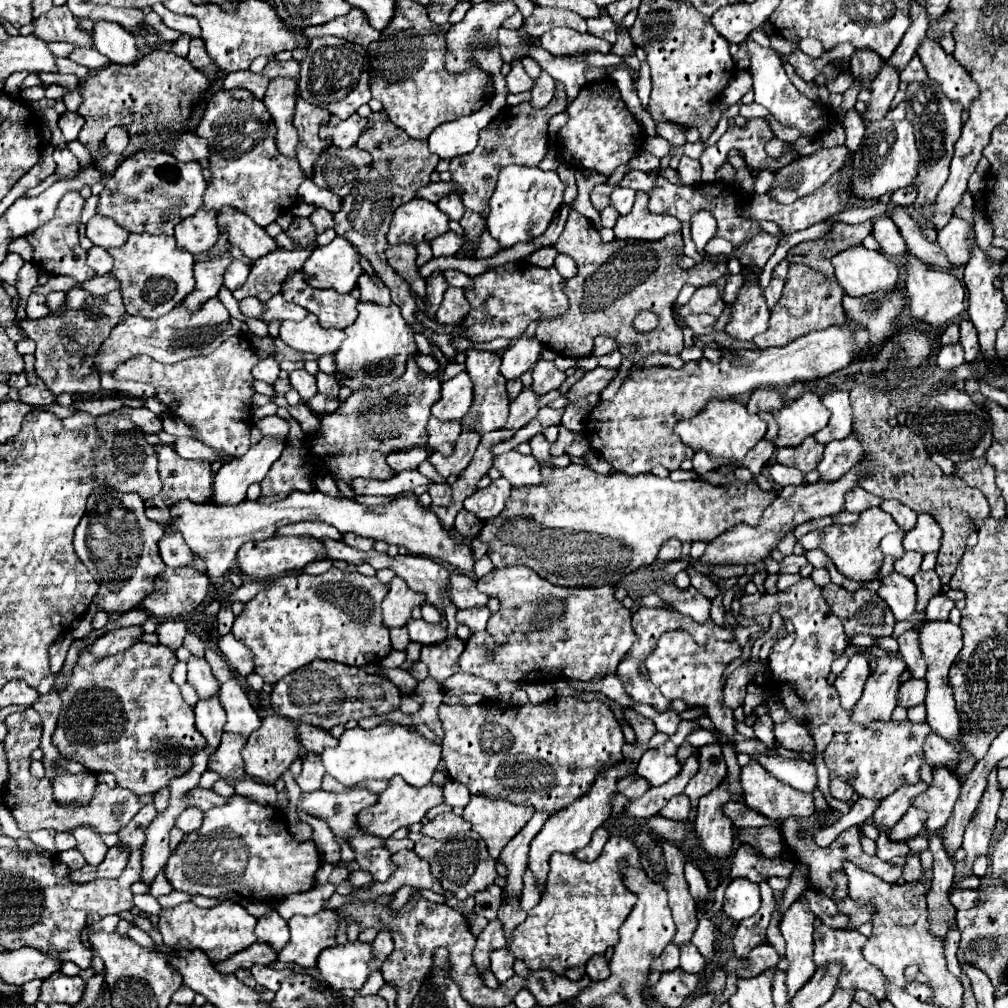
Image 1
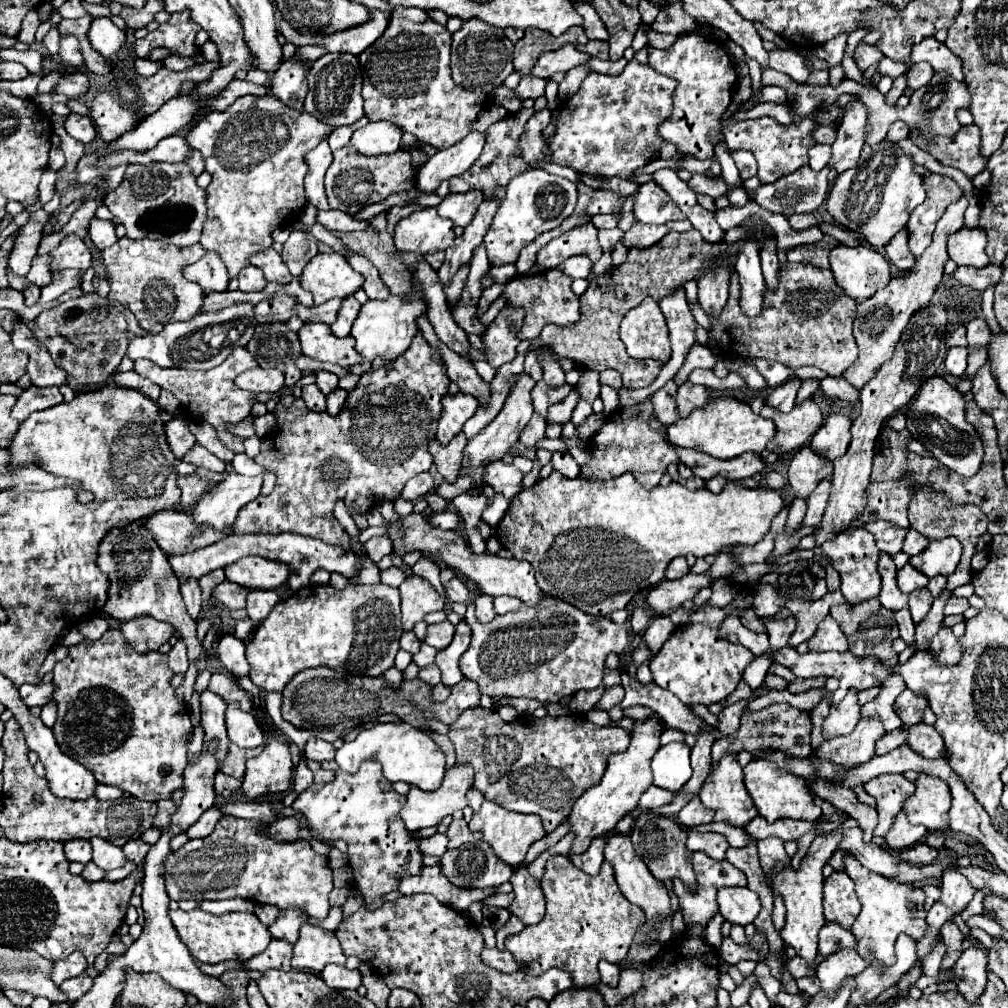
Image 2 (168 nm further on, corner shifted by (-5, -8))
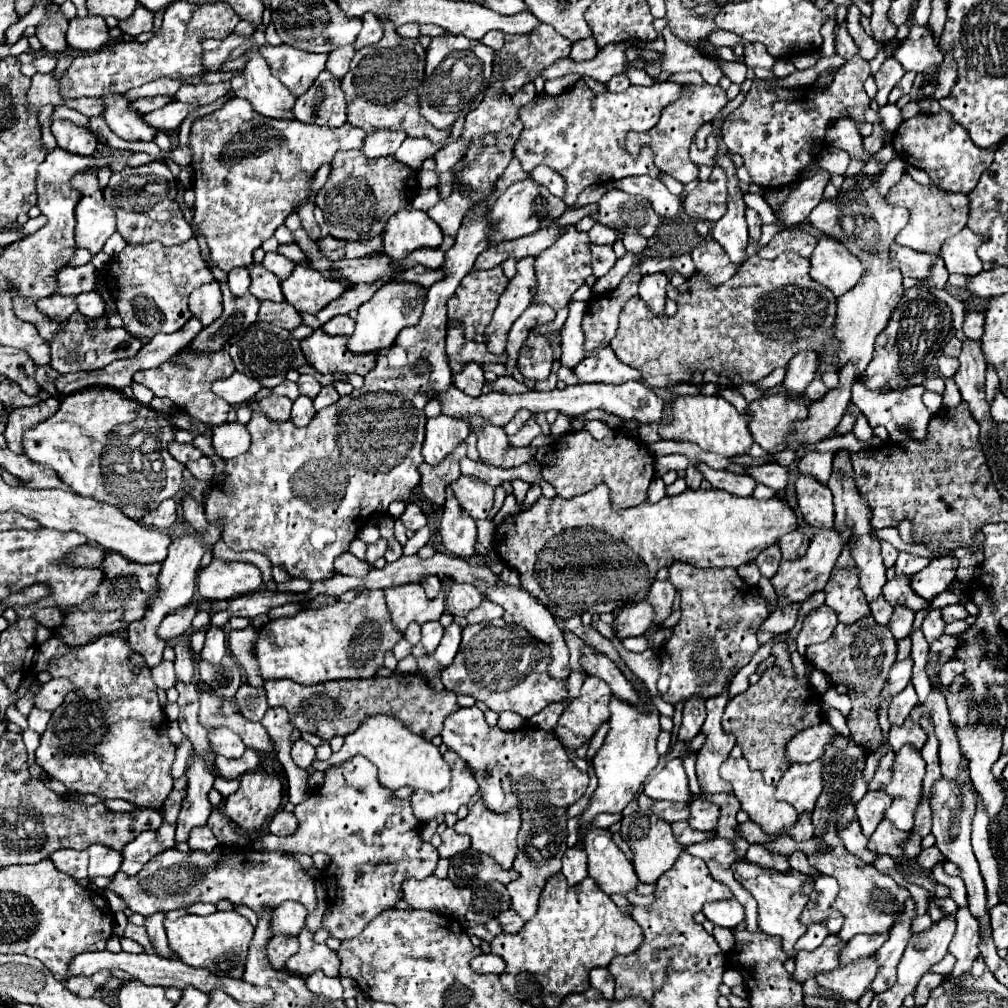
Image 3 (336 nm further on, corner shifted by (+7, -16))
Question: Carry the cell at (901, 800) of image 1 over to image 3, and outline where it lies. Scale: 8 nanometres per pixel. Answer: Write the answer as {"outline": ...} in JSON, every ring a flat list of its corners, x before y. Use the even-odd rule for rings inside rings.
{"outline":[[877,790,877,792,867,792,859,802,857,802,857,818,859,818,859,824,863,828,863,834,865,838,871,836,871,832,877,828,877,824,883,820,885,816,885,810,889,808,891,804,891,796,885,794,883,790]]}

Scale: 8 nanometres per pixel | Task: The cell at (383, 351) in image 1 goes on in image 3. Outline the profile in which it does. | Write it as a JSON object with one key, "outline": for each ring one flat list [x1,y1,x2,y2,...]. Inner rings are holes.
{"outline":[[387,282,385,286,381,286,371,300,367,300,365,304,359,306,359,316,357,316,357,326,355,332,349,338,349,350,353,354,367,354,367,352,379,352,383,348,391,348,393,340,397,338,397,334,407,328,407,326,415,326,421,318,423,306,425,306,425,288,421,288,419,284,397,284]]}

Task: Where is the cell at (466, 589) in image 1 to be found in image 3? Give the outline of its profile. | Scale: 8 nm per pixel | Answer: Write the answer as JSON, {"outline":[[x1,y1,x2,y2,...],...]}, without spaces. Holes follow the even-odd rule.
{"outline":[[425,576,425,580,421,580,421,586,425,588,429,598,435,598,441,590,441,580,437,576]]}

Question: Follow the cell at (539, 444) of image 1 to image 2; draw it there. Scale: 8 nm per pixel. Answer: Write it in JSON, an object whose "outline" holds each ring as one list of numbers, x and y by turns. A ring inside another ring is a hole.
{"outline":[[533,414,529,424,523,428,519,442,523,442,527,448,535,448,537,442,541,442,543,438,545,438,545,418,541,418,539,414]]}

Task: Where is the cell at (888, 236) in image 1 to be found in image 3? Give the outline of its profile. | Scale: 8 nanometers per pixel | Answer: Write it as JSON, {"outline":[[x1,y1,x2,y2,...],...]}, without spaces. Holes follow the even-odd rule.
{"outline":[[893,244,891,246,891,258,901,262,901,272,903,276,913,276,913,278,927,278,931,268,933,268,933,260,937,256,933,254,923,254,923,252,913,252,911,248]]}

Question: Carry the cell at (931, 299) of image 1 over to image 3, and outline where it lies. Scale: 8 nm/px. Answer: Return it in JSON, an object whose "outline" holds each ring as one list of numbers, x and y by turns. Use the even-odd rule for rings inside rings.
{"outline":[[903,174,903,178,887,192,885,198,889,202,893,202,893,206,903,206,911,212,911,220,897,234,897,242,913,248,917,252,937,254,935,246,941,246,945,242,945,238,961,232,961,228,965,228,965,224,967,224,969,198,965,194,945,192,945,190,935,188,935,186,921,186,909,174]]}

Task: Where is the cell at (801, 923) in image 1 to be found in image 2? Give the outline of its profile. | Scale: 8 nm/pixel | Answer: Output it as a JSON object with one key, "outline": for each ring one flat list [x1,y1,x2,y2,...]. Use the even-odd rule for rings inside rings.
{"outline":[[847,818,837,830,833,830,829,834,823,834,823,836,817,836,811,842,811,846,809,846,799,870,785,868,783,872,779,872,773,878,773,892,783,896,783,902,785,902,785,908,787,908,787,920,785,920,783,930,781,930,781,938,787,944,791,944,795,948,797,956,803,958,809,966,817,958,817,934,825,926,825,916,823,916,823,906,821,906,821,898,823,898,823,874,821,874,821,868,831,858,831,854,837,850,839,842,843,838,843,830,849,830,849,828,855,828,855,826,857,826,857,820]]}

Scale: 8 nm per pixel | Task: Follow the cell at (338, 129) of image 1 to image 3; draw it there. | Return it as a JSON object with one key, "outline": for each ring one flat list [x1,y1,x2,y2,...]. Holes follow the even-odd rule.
{"outline":[[385,130,385,132,375,132,375,134,369,134,365,138,365,144,363,144,363,154,367,158,379,158,379,156,389,156,389,154,395,154,397,148,403,144,405,140,405,132,393,132,393,130]]}

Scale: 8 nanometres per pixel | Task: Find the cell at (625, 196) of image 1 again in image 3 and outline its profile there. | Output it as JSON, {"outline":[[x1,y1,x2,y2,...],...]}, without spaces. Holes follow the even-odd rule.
{"outline":[[595,224,589,230,589,240,591,240,591,244,599,244,599,246,613,246,617,240,621,240,621,236,609,226]]}

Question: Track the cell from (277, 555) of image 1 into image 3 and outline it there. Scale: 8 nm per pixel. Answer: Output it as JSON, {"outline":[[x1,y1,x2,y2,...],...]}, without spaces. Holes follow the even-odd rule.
{"outline":[[213,558,211,564,201,568,199,576,197,576,197,590,207,600,229,600,229,598,233,598,237,594,243,596,243,594,259,590,261,584,263,584,261,570,255,564,249,564,249,562,227,562,227,560,219,560,219,558]]}

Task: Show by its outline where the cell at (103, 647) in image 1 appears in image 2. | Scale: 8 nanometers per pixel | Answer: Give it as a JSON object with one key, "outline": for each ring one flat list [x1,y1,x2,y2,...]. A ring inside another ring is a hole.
{"outline":[[141,616,137,620,129,620,129,622,123,622,119,626,125,642,145,654,145,652,153,652,157,650,161,644,165,644,169,640,169,636,175,632,175,628,167,622,161,622,161,620,155,620,151,616]]}

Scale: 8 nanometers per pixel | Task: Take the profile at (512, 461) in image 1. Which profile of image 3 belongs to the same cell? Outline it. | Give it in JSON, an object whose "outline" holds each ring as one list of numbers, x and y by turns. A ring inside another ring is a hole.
{"outline":[[461,476,451,484,451,490,465,514,469,514,473,520,487,518,493,508,493,488,477,478]]}

